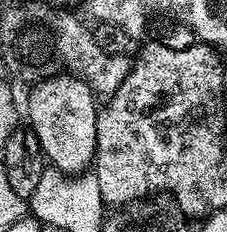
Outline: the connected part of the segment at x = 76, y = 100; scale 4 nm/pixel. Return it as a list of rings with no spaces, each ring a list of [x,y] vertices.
[[[60,73],[51,79],[40,79],[30,88],[31,96],[27,99],[25,115],[31,118],[30,130],[34,131],[43,150],[44,160],[54,170],[64,175],[77,175],[86,172],[92,166],[97,145],[97,97],[85,79],[70,73]]]

